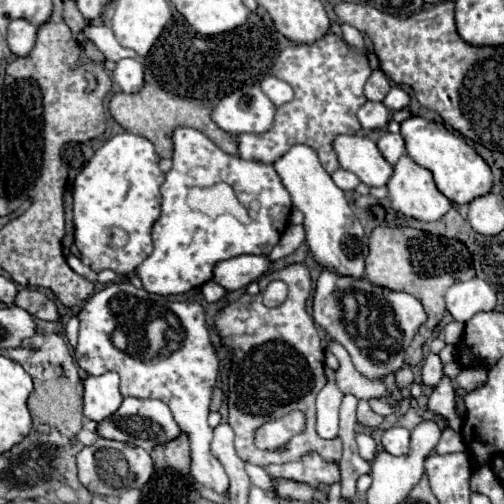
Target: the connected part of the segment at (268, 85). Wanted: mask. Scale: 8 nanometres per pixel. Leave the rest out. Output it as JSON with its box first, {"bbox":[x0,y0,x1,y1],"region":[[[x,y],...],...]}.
{"bbox":[260,76,294,106],"region":[[[268,76],[260,82],[260,88],[264,90],[264,94],[272,100],[274,106],[282,106],[286,102],[290,102],[294,98],[294,90],[290,88],[290,84],[274,78],[274,76]]]}

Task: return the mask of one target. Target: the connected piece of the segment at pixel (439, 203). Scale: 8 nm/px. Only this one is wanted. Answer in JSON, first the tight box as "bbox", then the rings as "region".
{"bbox":[388,154,452,222],"region":[[[406,154],[394,166],[392,180],[388,182],[388,198],[390,198],[392,208],[396,212],[402,212],[404,216],[410,216],[410,218],[416,218],[416,220],[422,220],[422,222],[436,222],[452,208],[452,202],[436,188],[432,172],[418,166]]]}

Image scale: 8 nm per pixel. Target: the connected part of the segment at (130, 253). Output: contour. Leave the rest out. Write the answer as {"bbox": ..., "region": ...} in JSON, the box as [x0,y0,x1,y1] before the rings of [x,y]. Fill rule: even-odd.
{"bbox":[74,132,164,274],"region":[[[130,132],[110,138],[100,146],[82,172],[74,180],[74,244],[80,250],[80,260],[94,272],[104,268],[116,274],[130,274],[152,254],[152,226],[160,216],[160,186],[164,172],[158,168],[158,154],[154,144],[144,136]]]}

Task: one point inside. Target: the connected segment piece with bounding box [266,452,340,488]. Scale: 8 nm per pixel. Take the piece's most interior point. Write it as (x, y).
(311, 470)

